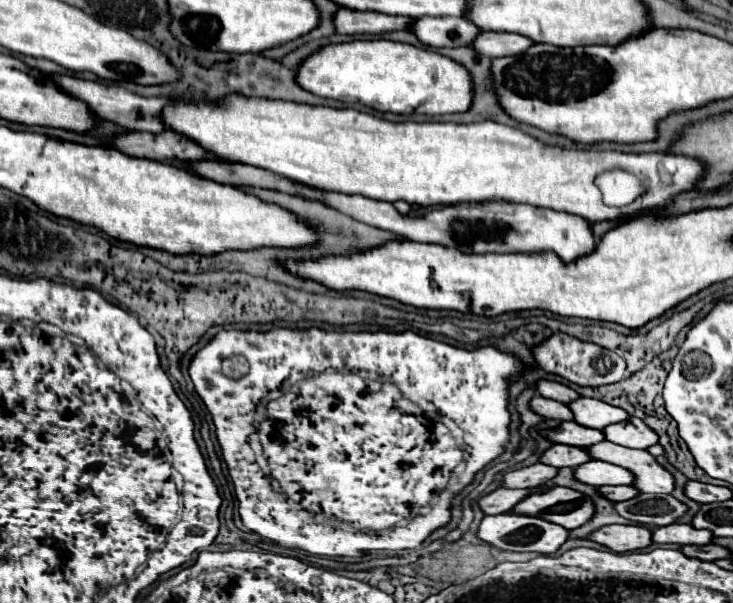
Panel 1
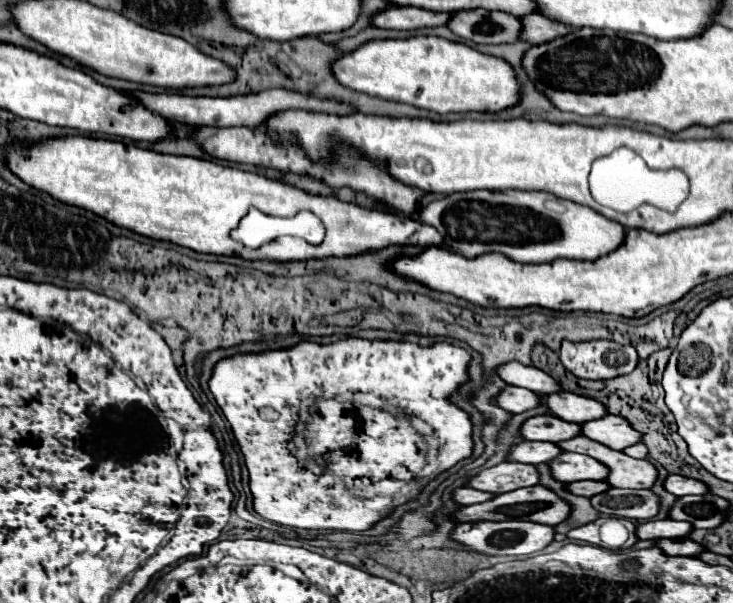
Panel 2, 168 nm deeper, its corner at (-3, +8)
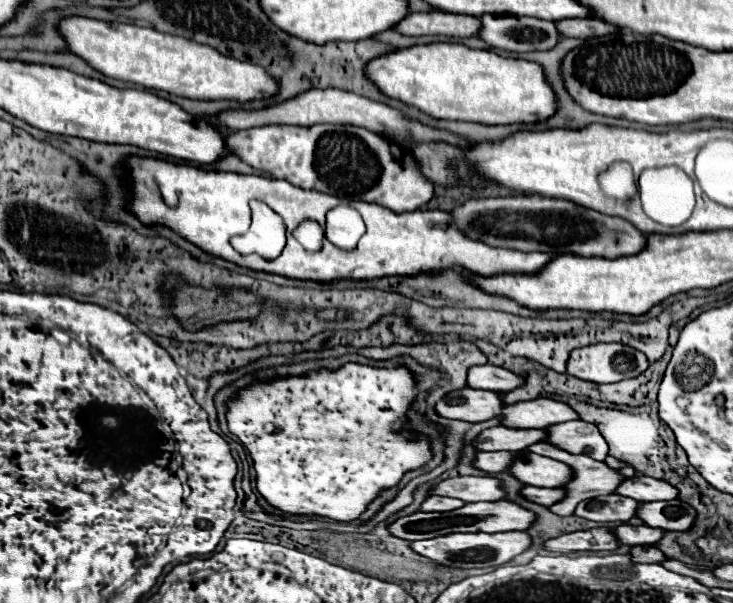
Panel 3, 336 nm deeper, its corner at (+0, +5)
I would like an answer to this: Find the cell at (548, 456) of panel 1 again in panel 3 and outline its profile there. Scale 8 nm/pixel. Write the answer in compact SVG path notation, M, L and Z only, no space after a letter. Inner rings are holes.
M478 452L472 466L482 472L494 474L494 472L504 472L514 458L516 458L514 452Z

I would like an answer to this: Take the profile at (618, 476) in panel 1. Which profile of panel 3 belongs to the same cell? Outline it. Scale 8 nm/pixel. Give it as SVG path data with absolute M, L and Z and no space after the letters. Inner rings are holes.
M532 452L520 454L508 468L508 472L524 486L558 488L572 478L572 470L552 458L544 458Z

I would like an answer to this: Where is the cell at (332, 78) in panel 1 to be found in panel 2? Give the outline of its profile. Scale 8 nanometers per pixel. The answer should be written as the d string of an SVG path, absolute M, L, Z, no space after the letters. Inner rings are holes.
M417 35L407 39L367 41L355 51L333 61L331 71L333 77L347 89L367 93L371 97L409 103L439 115L467 111L493 113L515 105L519 99L519 85L509 63L441 37Z

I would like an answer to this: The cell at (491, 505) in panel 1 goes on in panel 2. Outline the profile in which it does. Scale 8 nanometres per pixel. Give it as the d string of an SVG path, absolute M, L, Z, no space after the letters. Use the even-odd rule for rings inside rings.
M461 487L453 491L453 499L461 505L475 505L475 503L483 503L489 501L491 497L495 497L495 493L483 493L479 489L471 489L471 487Z

